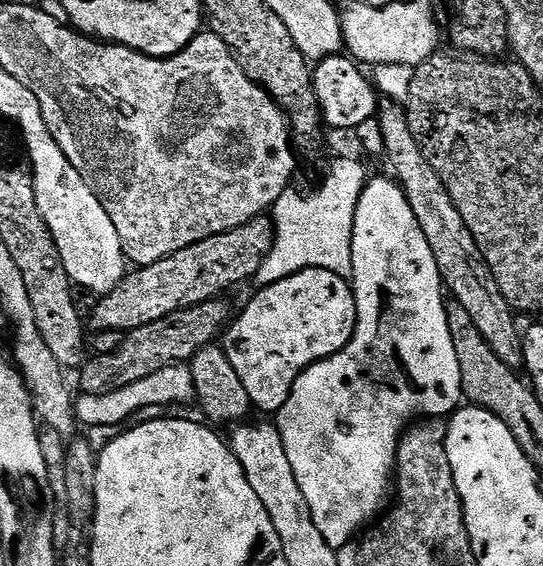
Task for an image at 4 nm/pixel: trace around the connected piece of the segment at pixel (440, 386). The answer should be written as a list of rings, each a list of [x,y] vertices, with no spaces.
[[[371,178],[362,191],[360,201],[356,205],[356,217],[352,229],[352,269],[354,270],[352,276],[354,300],[358,310],[358,324],[354,335],[344,350],[337,351],[332,357],[322,359],[318,363],[313,363],[310,368],[303,371],[300,378],[294,382],[294,388],[290,390],[288,401],[276,415],[276,426],[284,441],[284,453],[288,453],[292,473],[296,473],[296,481],[308,501],[308,509],[312,509],[312,521],[316,521],[316,529],[320,529],[324,541],[328,541],[328,545],[335,549],[343,547],[349,539],[353,539],[355,535],[359,534],[371,522],[369,519],[381,509],[386,494],[389,491],[391,494],[392,472],[395,470],[398,457],[398,441],[408,424],[419,417],[449,416],[458,410],[464,399],[460,381],[460,361],[456,361],[456,349],[452,346],[452,333],[448,333],[447,300],[442,299],[444,284],[438,272],[436,257],[432,257],[432,248],[428,245],[428,237],[424,237],[424,233],[420,229],[420,221],[416,221],[416,213],[412,213],[412,205],[408,205],[401,187],[393,178]]]

